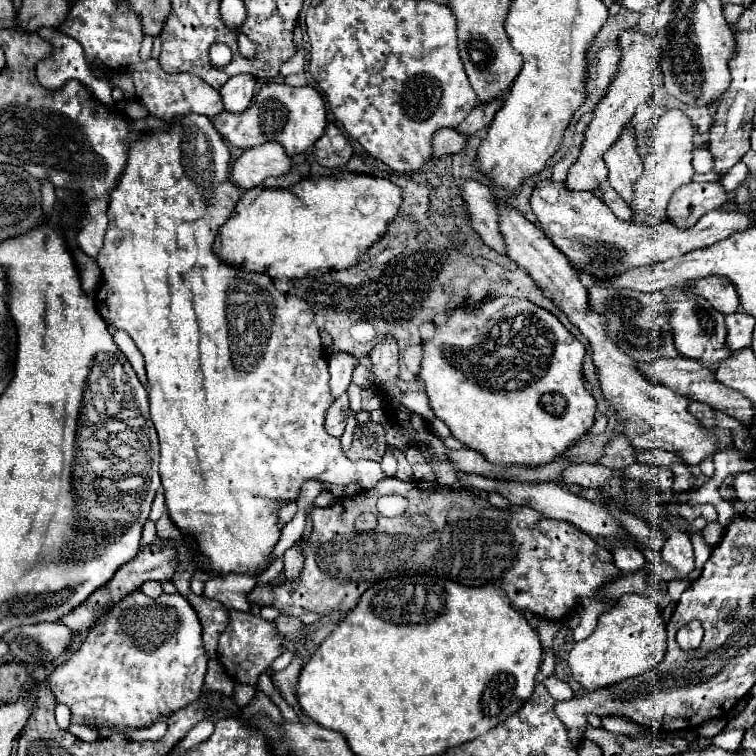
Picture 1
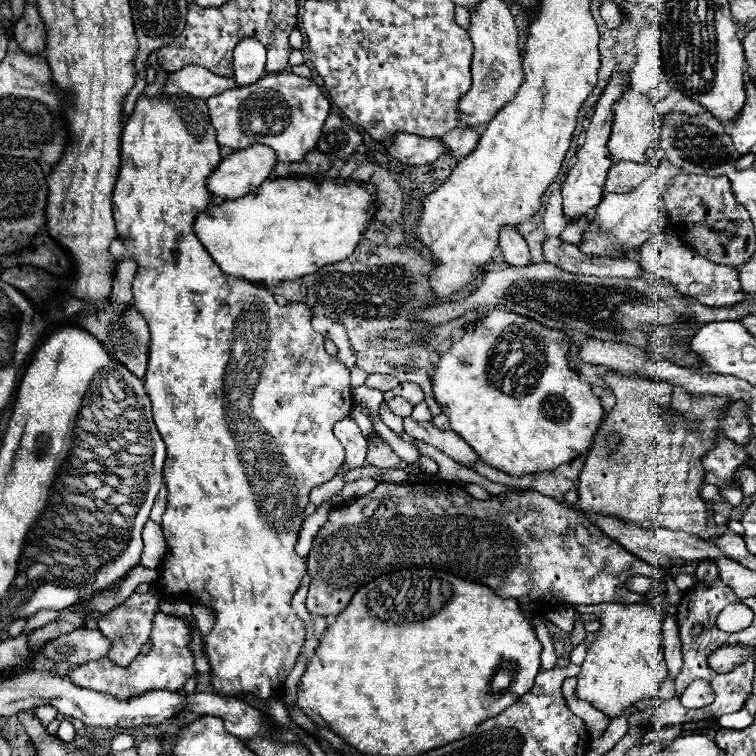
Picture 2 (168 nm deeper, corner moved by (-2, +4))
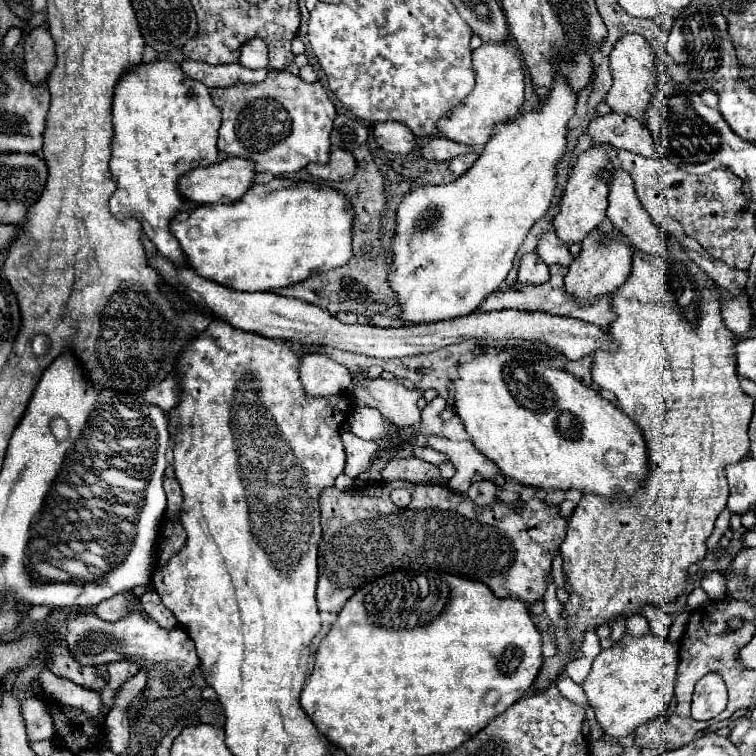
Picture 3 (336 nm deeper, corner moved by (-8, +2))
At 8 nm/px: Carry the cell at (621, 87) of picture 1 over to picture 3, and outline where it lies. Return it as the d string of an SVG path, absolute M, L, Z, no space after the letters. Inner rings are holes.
M596 143L576 159L572 179L566 183L566 191L560 201L560 213L554 217L554 231L562 241L580 243L606 217L608 191L614 171L614 153L616 149L610 143Z

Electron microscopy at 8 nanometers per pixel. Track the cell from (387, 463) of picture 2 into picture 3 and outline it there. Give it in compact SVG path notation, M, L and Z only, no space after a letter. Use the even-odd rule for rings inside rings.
M408 457L408 459L392 459L386 467L384 467L384 481L396 481L396 479L404 479L410 483L424 483L430 479L442 481L438 467L432 463L426 463L422 459L416 457Z

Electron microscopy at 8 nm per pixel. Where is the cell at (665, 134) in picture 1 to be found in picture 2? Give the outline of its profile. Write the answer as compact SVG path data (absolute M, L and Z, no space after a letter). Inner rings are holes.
M662 159L656 167L656 173L652 173L642 185L638 185L632 193L626 195L606 195L600 205L596 207L594 223L590 223L584 229L580 251L584 255L596 255L596 257L628 257L628 253L638 251L652 233L662 231L668 221L668 211L664 209L664 191L666 185L672 181L674 175L678 175L680 169L672 167L666 159Z

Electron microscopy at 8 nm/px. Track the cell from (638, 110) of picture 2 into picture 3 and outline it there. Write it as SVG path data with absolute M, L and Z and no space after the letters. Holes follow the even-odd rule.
M626 35L622 37L612 55L610 55L610 71L614 77L614 83L606 95L606 103L612 109L612 113L622 113L628 117L638 119L642 125L646 125L646 111L650 107L650 101L656 95L656 67L654 67L654 53L646 39L640 35Z

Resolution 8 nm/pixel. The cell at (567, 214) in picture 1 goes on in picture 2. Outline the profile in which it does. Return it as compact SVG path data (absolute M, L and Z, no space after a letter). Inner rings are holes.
M584 217L584 219L578 219L578 221L570 221L568 225L566 225L566 229L562 231L562 239L566 241L566 243L572 243L572 245L576 245L576 247L580 247L580 243L582 243L582 233L584 233L584 229L586 229L586 225L588 225L590 221Z

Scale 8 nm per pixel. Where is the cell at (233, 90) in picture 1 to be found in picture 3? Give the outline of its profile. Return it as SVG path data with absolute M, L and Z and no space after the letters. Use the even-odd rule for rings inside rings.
M252 39L242 45L240 51L240 65L248 69L264 69L268 67L268 47L262 39Z

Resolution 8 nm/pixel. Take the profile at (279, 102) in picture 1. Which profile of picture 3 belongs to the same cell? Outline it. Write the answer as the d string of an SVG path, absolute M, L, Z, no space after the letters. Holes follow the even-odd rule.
M270 69L262 83L212 91L212 101L222 113L218 149L232 157L252 159L256 171L282 175L304 169L308 163L326 163L336 109L320 81L306 83L288 71Z

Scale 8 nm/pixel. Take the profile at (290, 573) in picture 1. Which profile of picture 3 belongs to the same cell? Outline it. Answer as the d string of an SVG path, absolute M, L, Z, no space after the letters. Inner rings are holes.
M344 431L342 433L342 443L344 443L344 451L346 451L346 469L344 473L352 479L356 479L358 475L362 475L368 465L370 459L376 455L376 441L366 441L356 437L352 431Z

